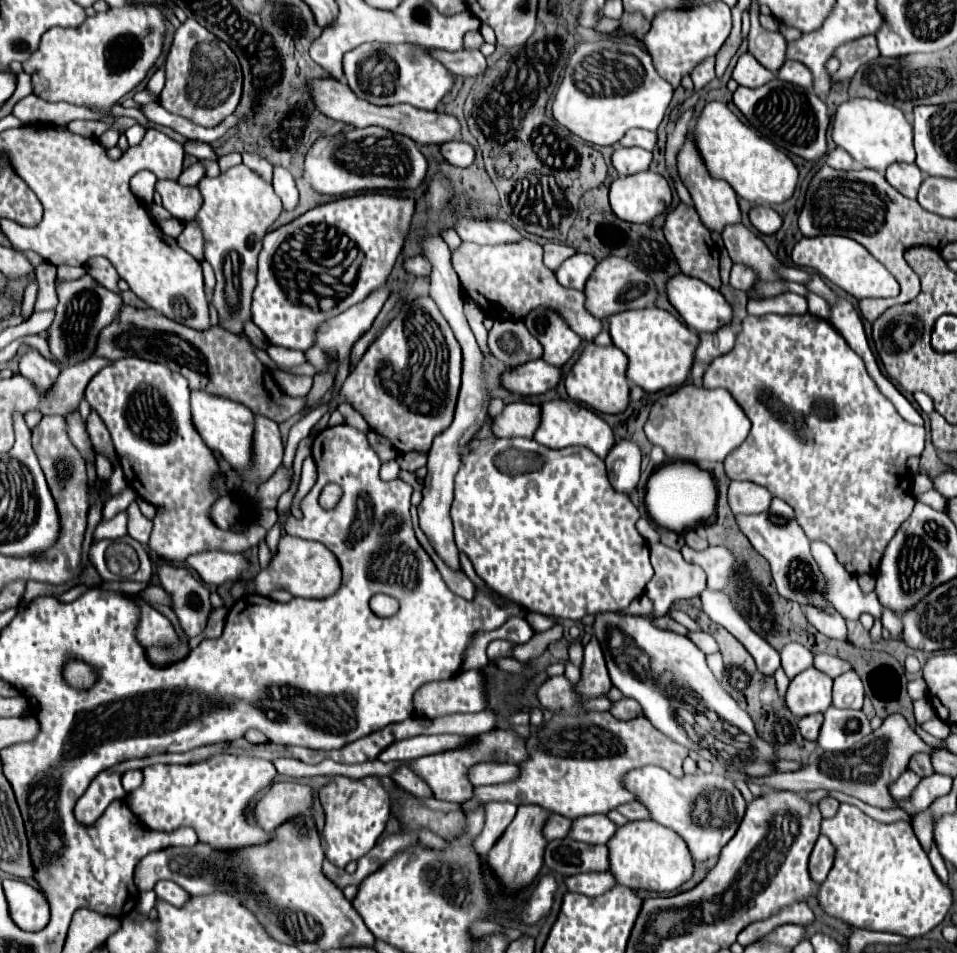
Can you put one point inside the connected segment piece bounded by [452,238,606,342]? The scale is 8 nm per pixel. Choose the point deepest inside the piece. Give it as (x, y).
(507, 281)

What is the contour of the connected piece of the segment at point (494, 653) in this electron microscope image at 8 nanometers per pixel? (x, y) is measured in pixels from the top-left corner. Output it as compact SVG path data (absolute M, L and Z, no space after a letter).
M494 640L488 646L488 660L494 662L496 658L510 658L512 656L512 648L514 648L514 644L508 642L508 640Z

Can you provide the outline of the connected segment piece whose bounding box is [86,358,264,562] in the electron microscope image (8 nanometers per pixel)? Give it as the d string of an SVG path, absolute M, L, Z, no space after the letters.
M120 358L90 380L86 400L112 434L128 486L156 508L148 542L152 552L170 562L184 562L194 552L214 548L244 552L264 538L264 530L262 534L258 530L238 534L220 530L212 522L210 508L218 500L218 492L210 488L210 480L218 476L220 468L214 452L194 432L190 420L190 388L182 374L142 358Z

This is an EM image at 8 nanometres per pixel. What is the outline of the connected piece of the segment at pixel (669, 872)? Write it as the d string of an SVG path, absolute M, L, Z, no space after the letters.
M636 820L626 822L616 830L610 838L610 872L614 880L632 890L656 890L656 892L672 892L678 890L684 882L692 878L694 862L690 850L684 840L670 828L654 822L654 820Z

